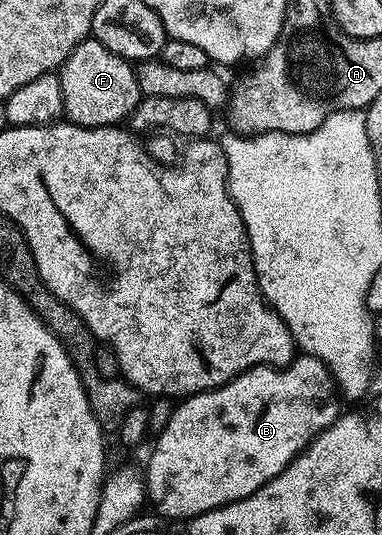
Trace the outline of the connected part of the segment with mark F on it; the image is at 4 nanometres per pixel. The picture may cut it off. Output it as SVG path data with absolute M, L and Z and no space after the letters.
M86 38L57 71L66 121L77 126L119 126L130 119L141 97L135 66L128 59L109 52L105 44Z

